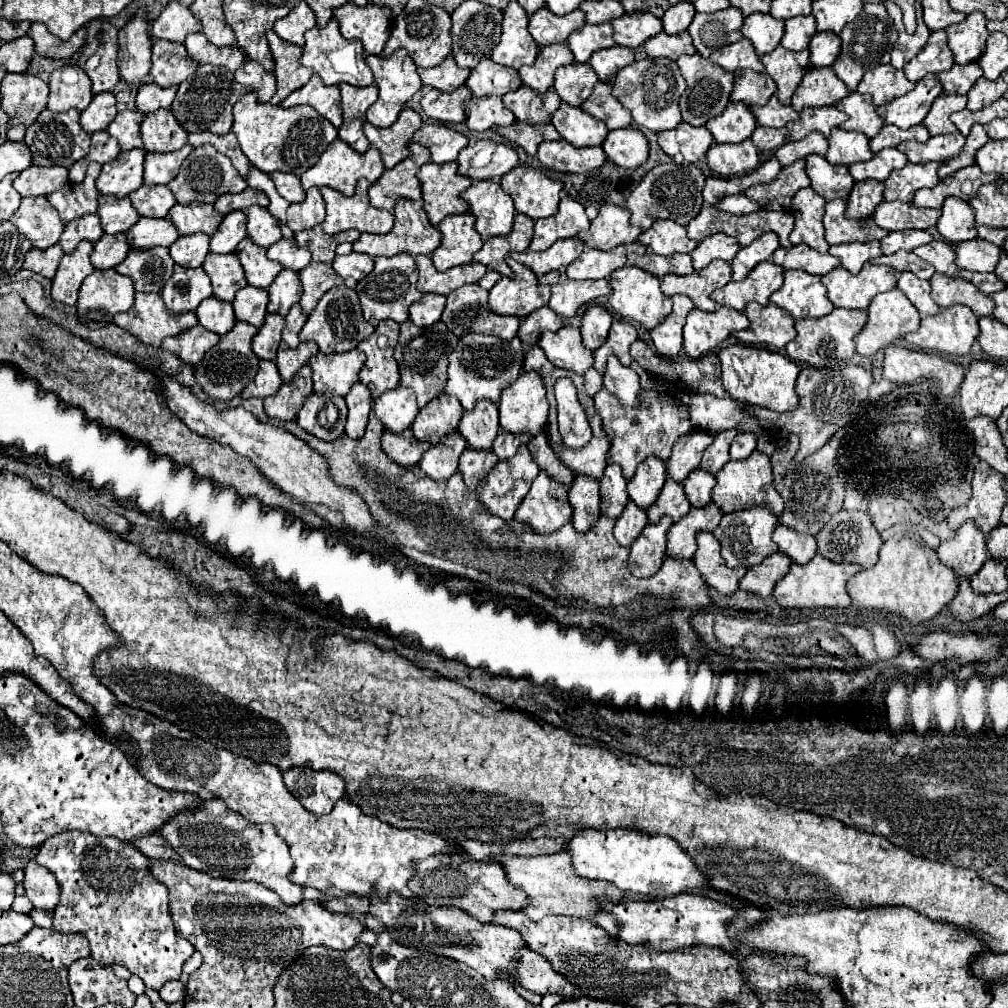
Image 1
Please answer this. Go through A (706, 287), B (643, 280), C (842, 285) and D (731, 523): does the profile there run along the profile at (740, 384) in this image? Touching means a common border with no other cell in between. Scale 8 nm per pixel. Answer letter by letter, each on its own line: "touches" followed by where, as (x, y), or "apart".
A: apart
B: apart
C: apart
D: apart

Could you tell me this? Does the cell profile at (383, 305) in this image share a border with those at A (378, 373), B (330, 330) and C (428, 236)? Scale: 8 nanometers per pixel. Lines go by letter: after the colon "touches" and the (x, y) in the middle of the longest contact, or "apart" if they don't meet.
A: touches (387, 319)
B: touches (361, 308)
C: touches (396, 254)

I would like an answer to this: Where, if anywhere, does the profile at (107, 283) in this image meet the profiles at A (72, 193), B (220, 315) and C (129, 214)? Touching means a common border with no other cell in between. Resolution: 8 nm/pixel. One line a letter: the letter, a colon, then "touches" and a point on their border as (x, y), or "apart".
A: apart
B: apart
C: apart

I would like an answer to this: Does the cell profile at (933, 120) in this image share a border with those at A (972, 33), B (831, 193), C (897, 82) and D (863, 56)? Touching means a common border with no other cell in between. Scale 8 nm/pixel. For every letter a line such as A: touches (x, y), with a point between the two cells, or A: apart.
A: apart
B: apart
C: apart
D: apart

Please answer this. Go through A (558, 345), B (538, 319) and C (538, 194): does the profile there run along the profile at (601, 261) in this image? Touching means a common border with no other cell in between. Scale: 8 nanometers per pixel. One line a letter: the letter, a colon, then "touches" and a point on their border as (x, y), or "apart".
A: apart
B: apart
C: apart

